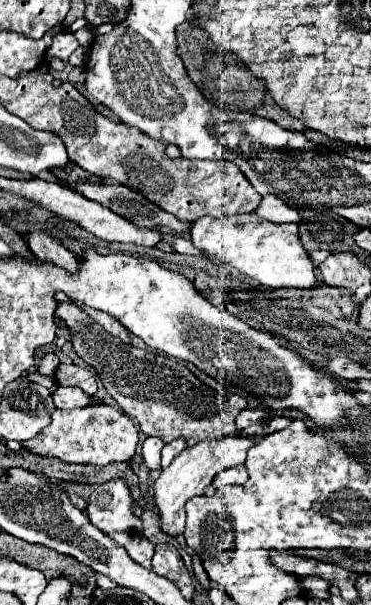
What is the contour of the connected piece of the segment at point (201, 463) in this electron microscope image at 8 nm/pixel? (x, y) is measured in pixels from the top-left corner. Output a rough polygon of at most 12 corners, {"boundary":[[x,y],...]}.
{"boundary":[[254,437],[186,447],[154,483],[166,535],[184,533],[184,505],[216,473],[246,461]]}

